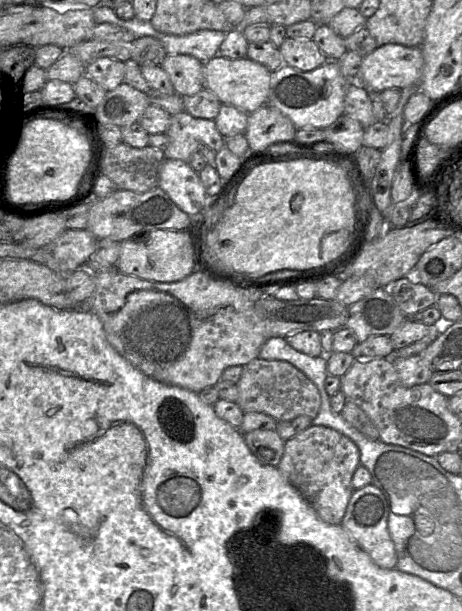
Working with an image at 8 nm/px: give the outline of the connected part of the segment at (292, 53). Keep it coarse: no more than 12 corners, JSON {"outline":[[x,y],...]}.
{"outline":[[286,37],[283,65],[314,70],[328,61],[312,39]]}

